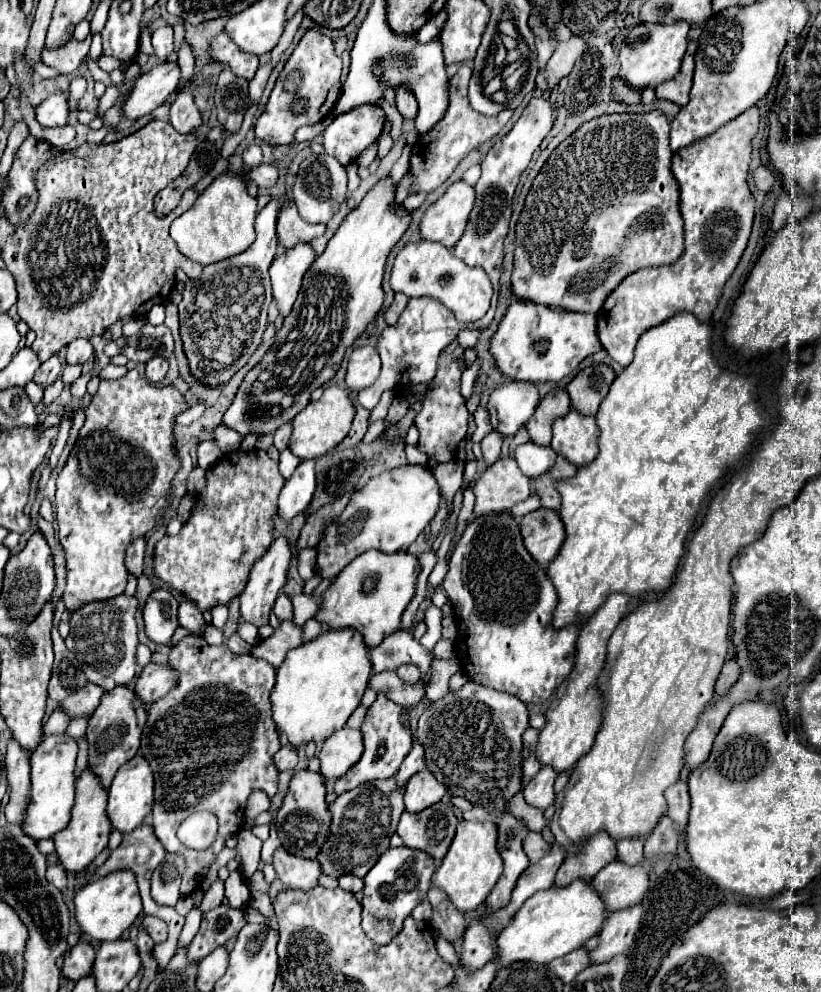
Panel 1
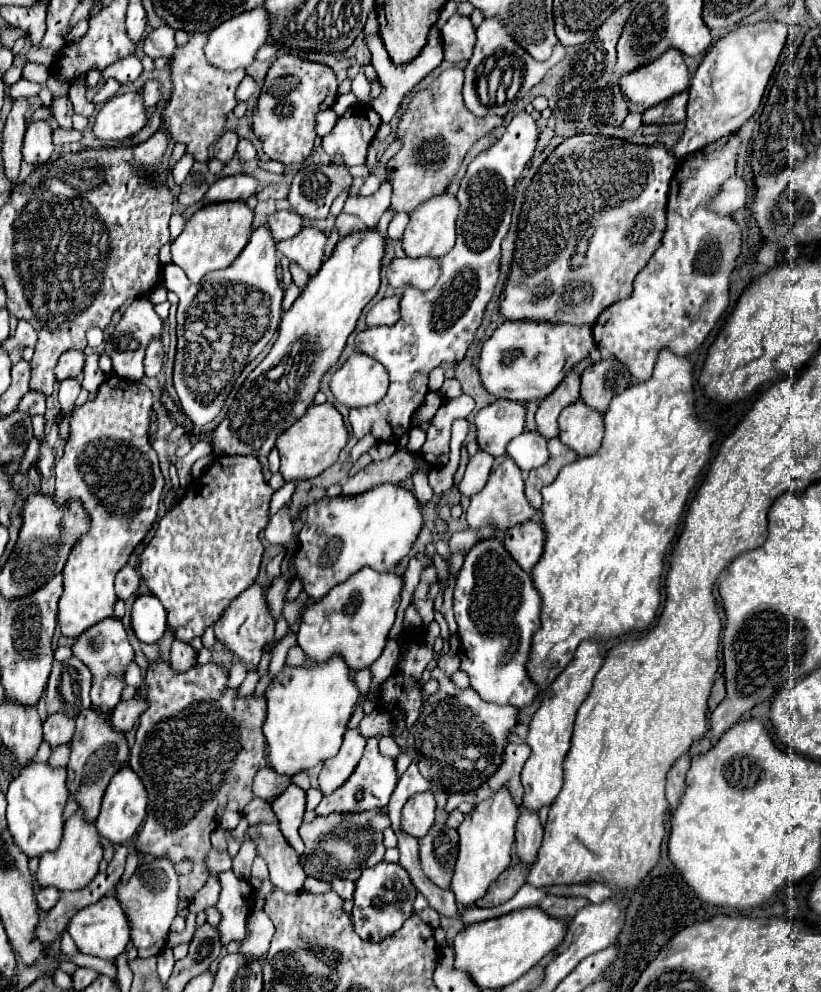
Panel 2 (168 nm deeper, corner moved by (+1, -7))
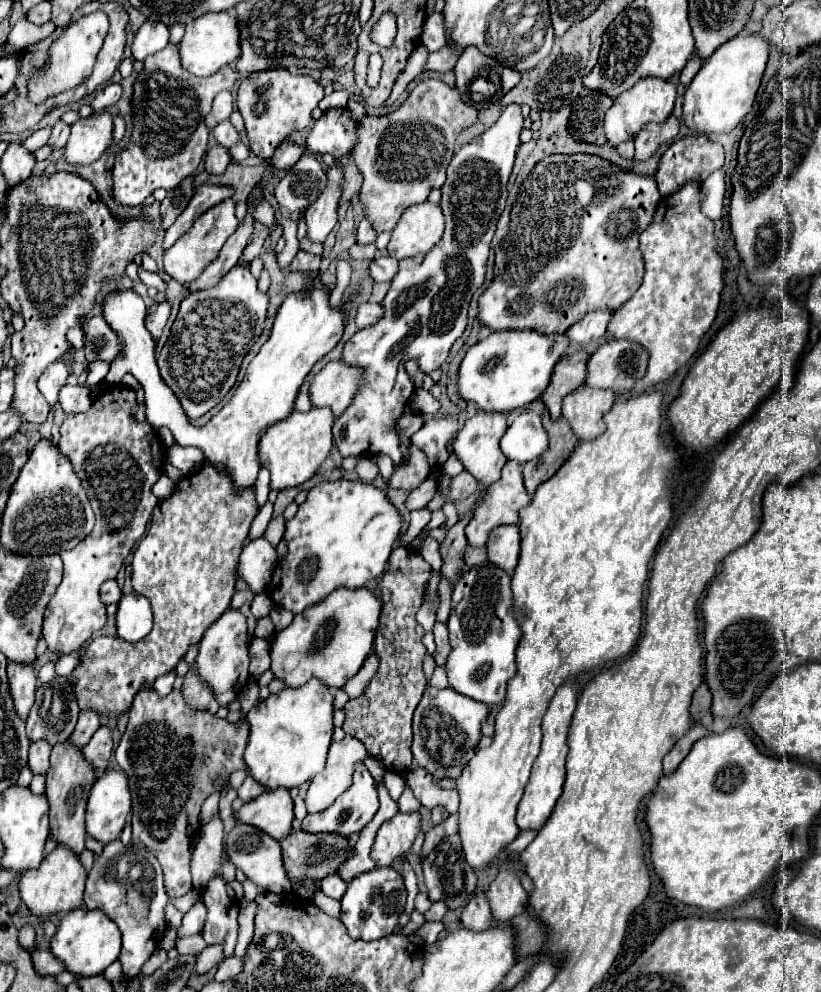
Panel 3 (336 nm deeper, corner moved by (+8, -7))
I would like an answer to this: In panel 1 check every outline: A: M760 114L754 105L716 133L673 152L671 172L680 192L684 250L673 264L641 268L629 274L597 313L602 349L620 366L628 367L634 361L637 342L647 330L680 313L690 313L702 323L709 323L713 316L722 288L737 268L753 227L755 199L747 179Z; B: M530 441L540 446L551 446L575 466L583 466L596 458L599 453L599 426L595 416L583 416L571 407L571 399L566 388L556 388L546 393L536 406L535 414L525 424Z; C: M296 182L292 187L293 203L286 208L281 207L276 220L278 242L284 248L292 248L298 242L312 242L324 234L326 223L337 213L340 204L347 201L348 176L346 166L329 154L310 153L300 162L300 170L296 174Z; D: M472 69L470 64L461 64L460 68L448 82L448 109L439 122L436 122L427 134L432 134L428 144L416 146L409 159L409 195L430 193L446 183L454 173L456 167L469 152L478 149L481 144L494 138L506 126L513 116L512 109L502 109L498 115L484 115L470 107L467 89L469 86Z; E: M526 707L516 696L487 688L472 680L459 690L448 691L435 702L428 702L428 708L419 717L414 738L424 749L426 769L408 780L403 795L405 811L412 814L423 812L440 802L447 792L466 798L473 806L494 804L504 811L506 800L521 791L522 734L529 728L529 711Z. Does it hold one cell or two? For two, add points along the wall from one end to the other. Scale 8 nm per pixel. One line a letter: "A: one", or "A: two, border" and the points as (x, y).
A: one
B: two, border (571, 407), (552, 423), (551, 445)
C: two, border (293, 202), (302, 218), (312, 223), (325, 223)
D: one
E: two, border (426, 769), (438, 780), (447, 791)

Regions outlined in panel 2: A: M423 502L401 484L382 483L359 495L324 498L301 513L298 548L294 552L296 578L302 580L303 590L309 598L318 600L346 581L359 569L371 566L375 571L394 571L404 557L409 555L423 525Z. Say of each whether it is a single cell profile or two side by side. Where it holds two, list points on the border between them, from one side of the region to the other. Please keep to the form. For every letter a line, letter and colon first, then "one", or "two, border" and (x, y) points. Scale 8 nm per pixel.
A: one

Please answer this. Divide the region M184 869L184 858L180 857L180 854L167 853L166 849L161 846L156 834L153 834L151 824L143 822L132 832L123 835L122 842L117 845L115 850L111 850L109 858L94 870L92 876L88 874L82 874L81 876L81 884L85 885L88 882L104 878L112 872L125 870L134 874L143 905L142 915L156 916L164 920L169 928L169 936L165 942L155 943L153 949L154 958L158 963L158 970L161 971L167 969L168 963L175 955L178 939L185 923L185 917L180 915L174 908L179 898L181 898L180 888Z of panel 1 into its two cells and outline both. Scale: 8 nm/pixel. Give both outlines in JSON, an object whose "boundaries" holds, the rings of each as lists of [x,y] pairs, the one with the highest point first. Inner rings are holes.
{"boundaries":[[[[143,822],[140,826],[136,827],[135,830],[132,830],[132,832],[128,832],[123,835],[122,842],[117,845],[115,850],[111,850],[109,858],[104,862],[104,864],[94,870],[94,874],[92,874],[92,876],[88,874],[82,874],[81,876],[81,884],[85,885],[88,882],[104,878],[104,876],[112,874],[112,872],[125,870],[134,874],[143,905],[142,915],[156,916],[157,918],[164,920],[169,928],[169,936],[165,942],[155,943],[153,949],[154,958],[156,958],[158,963],[158,970],[161,971],[167,969],[168,963],[170,963],[172,956],[175,955],[178,939],[185,923],[185,917],[180,915],[174,907],[156,905],[156,902],[154,902],[151,897],[150,879],[152,872],[154,872],[158,863],[164,859],[164,855],[166,855],[166,853],[166,849],[161,846],[161,842],[158,840],[156,834],[153,834],[151,824]]],[[[166,853],[158,863],[150,879],[151,897],[156,905],[174,907],[181,898],[181,879],[185,860],[180,854]]]]}

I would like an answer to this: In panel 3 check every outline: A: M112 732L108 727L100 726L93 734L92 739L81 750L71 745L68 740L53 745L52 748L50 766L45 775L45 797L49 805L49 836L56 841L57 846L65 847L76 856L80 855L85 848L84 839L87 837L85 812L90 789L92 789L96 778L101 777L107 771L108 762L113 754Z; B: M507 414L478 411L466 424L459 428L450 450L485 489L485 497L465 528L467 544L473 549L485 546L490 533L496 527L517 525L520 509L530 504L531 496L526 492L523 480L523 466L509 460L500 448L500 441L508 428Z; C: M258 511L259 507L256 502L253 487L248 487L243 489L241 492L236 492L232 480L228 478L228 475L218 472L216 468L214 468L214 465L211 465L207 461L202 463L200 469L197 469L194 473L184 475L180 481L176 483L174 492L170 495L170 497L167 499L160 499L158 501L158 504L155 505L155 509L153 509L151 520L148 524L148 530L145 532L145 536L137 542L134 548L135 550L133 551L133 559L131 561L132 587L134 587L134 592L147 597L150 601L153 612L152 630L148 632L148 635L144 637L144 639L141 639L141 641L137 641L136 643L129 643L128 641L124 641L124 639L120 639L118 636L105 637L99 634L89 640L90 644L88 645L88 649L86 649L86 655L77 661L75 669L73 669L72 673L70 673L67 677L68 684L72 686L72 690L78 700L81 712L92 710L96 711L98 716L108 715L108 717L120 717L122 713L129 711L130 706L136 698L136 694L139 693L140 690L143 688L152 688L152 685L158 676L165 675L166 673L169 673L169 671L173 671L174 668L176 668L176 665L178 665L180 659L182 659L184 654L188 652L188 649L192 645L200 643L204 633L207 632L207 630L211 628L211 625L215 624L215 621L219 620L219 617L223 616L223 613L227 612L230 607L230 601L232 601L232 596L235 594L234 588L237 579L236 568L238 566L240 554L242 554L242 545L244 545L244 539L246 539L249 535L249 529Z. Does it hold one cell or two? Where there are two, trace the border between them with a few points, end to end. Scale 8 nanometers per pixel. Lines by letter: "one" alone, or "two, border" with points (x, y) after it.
A: two, border (81, 750), (81, 755), (92, 767), (97, 777)
B: two, border (509, 460), (503, 465), (500, 476), (485, 489)
C: one

